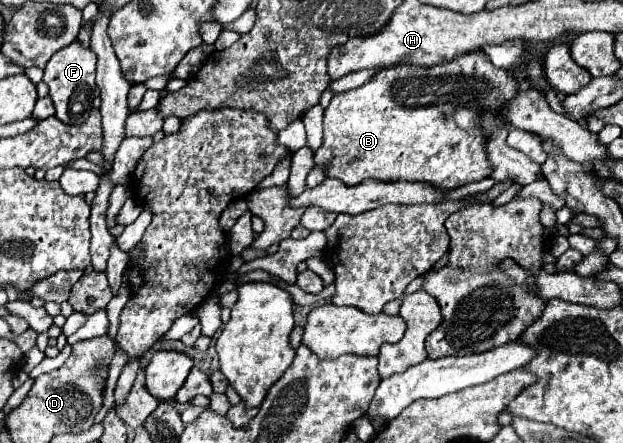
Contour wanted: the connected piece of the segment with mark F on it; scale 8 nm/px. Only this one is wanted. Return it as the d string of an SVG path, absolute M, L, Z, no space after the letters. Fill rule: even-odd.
M71 42L69 46L61 48L53 58L47 62L45 78L43 82L49 86L49 96L55 104L55 116L65 124L81 124L89 118L89 112L93 108L91 100L95 94L95 52L85 48L81 42Z

